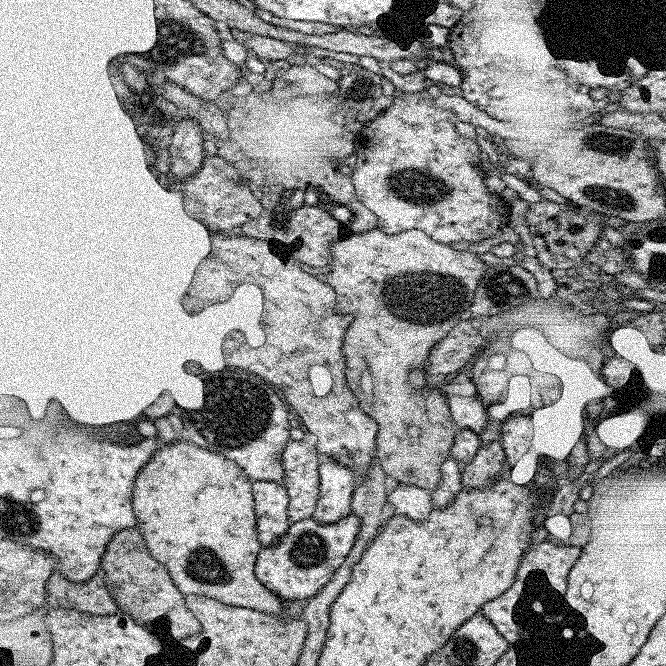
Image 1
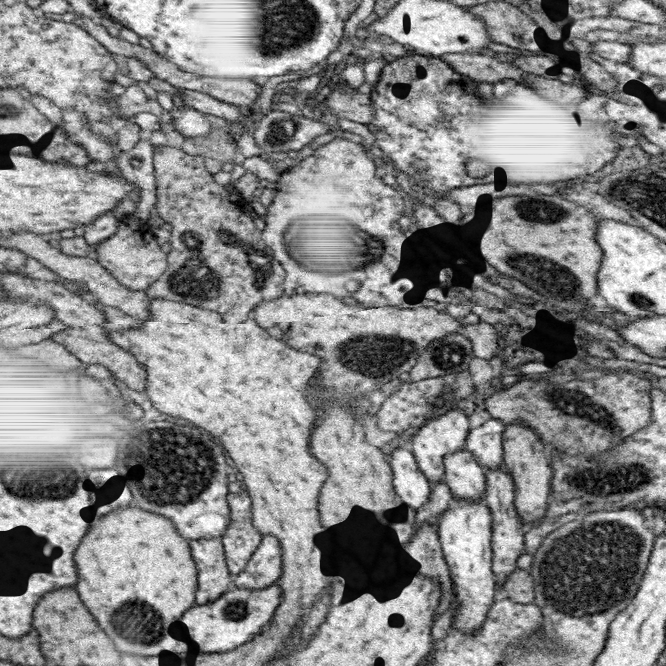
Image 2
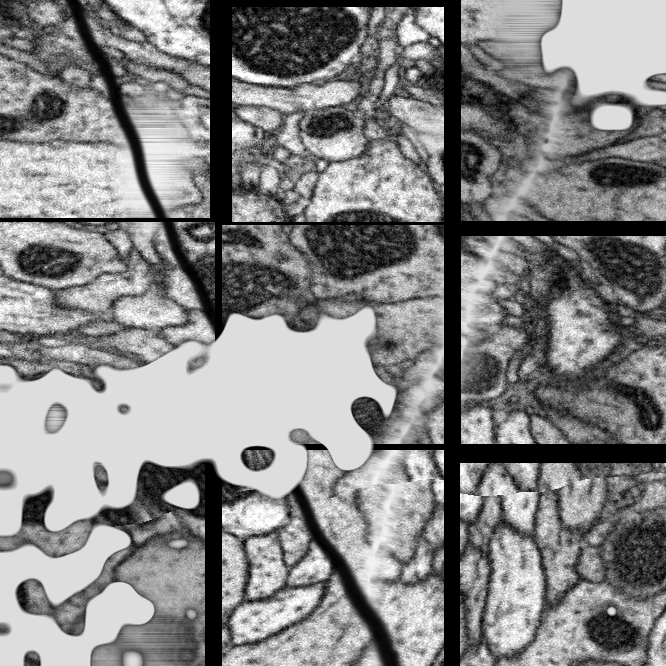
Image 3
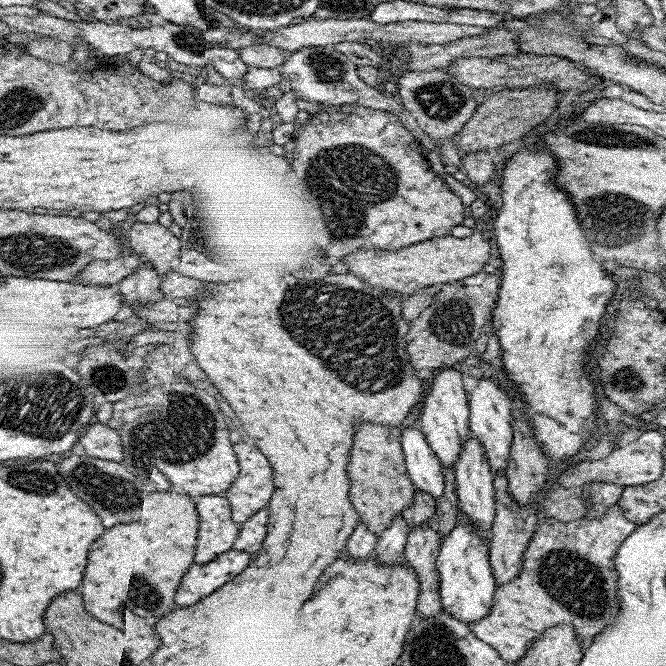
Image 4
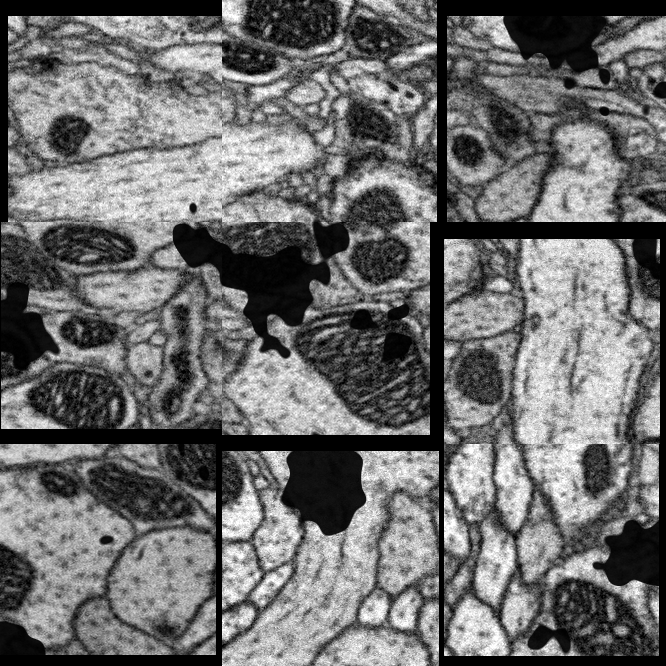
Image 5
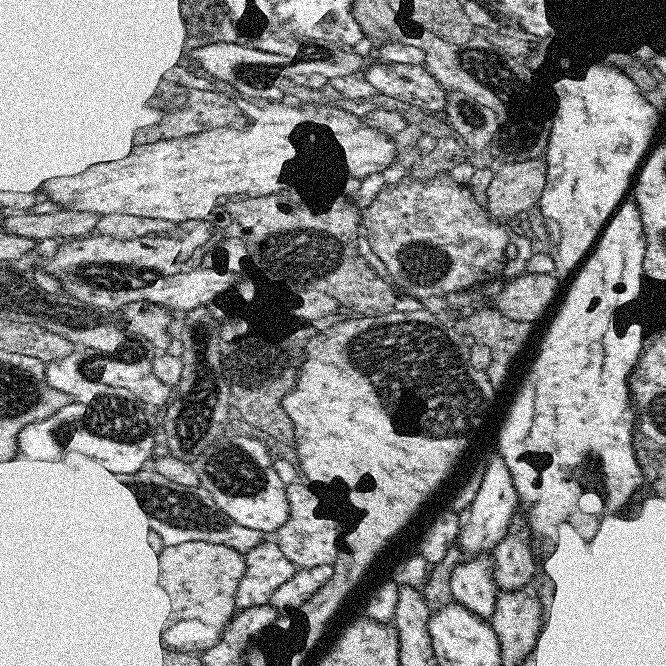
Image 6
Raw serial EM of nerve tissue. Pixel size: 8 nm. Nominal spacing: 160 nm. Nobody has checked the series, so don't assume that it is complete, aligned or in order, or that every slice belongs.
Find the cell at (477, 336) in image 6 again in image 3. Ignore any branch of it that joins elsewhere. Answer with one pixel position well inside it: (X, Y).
(479, 375)

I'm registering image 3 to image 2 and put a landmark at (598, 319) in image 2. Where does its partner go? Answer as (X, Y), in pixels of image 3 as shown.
(620, 294)

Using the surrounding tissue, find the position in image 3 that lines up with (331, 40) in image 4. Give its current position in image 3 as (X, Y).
(352, 102)

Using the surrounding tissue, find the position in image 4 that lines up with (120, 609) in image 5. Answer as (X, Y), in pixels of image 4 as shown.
(97, 612)

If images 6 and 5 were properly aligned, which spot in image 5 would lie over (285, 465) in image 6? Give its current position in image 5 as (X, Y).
(261, 474)

